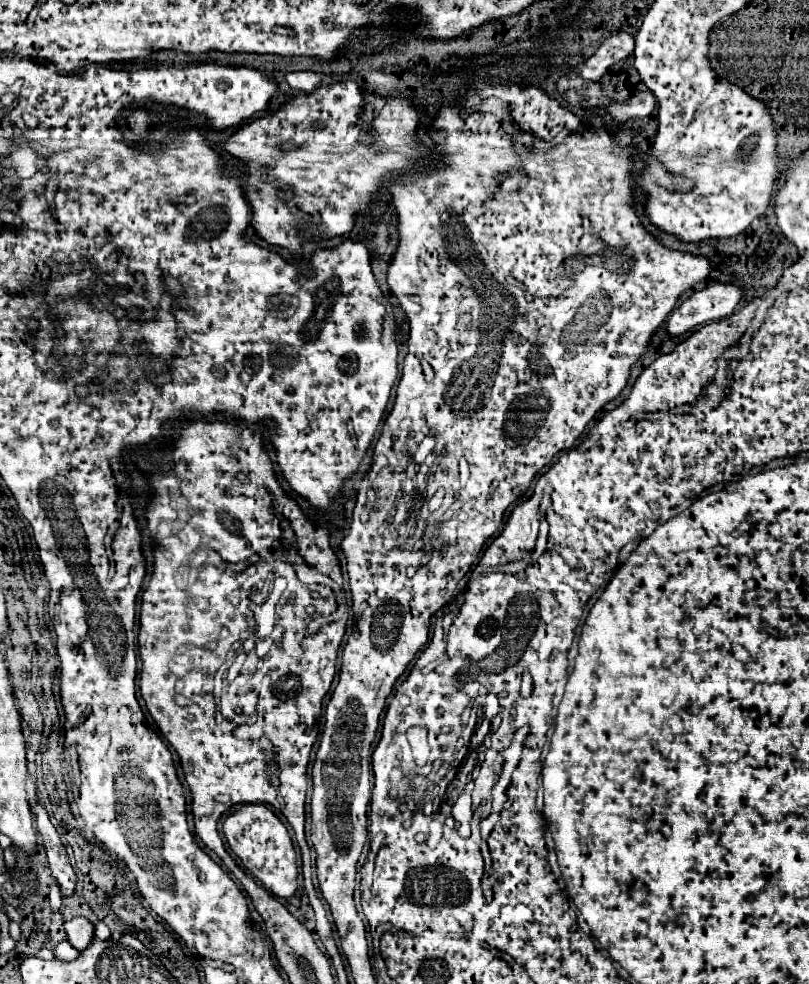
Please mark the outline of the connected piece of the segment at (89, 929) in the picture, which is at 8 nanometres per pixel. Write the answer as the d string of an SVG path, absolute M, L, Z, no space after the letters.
M73 917L73 919L65 921L65 931L67 931L67 941L69 941L75 949L83 951L83 949L87 949L87 947L91 945L95 927L93 927L93 923L91 923L89 919L85 919L85 917Z

